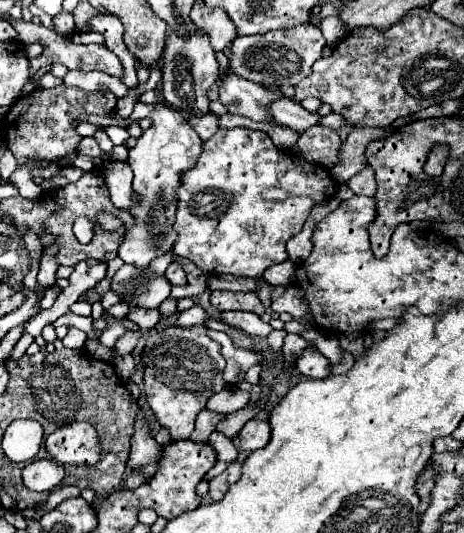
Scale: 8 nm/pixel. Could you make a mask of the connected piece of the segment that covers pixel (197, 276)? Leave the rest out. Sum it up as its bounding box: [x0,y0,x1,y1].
[170,256,208,298]

